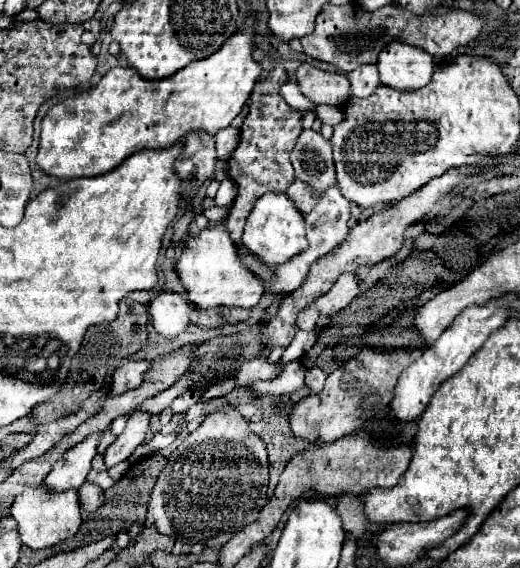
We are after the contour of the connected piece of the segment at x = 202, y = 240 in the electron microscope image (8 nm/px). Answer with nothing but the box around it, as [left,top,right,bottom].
[174,224,264,310]

